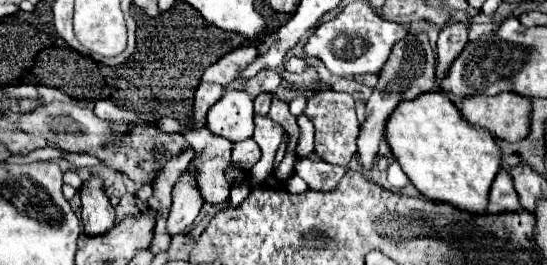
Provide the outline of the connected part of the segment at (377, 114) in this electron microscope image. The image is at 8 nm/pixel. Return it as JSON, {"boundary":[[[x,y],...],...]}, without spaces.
{"boundary":[[[424,33],[418,35],[408,35],[404,39],[400,39],[394,49],[390,59],[386,61],[384,69],[380,71],[380,79],[378,85],[374,87],[374,93],[370,95],[368,103],[366,103],[366,121],[360,129],[358,135],[358,155],[360,155],[360,163],[364,167],[370,167],[376,161],[378,155],[378,145],[384,139],[384,131],[386,131],[386,121],[390,119],[390,115],[394,113],[394,109],[402,103],[402,101],[412,101],[422,93],[428,93],[432,89],[436,89],[436,59],[434,59],[434,51],[428,43],[428,37]]]}

